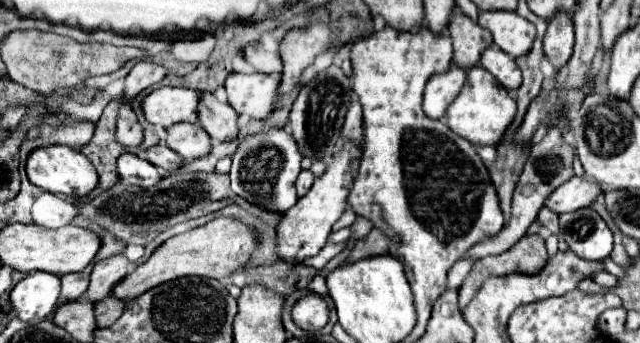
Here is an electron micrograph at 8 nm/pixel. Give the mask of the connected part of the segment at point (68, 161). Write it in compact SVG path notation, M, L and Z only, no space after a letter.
M49 145L49 147L35 149L27 159L25 171L33 185L41 187L43 191L55 193L55 195L63 193L69 197L87 197L99 185L97 171L89 163L89 159L83 153L79 153L71 147L63 147L63 145Z

